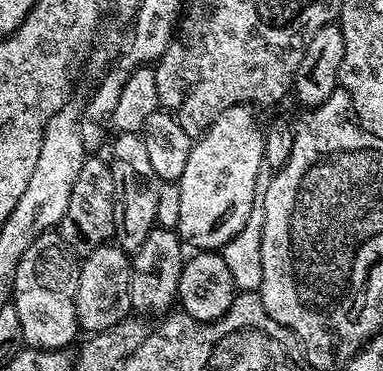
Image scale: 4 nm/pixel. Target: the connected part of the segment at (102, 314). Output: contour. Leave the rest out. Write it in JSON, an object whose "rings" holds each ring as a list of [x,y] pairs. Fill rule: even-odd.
{"rings":[[[106,243],[95,247],[95,251],[84,254],[79,265],[79,287],[75,291],[75,315],[78,326],[86,334],[102,333],[107,327],[130,316],[133,304],[129,284],[133,278],[130,254],[124,253],[120,245]]]}

